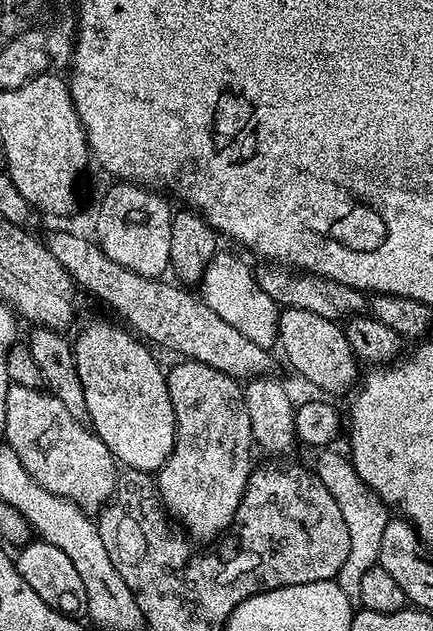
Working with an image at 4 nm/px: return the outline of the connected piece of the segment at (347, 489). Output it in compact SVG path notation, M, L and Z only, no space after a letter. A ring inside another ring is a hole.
M327 448L320 451L315 471L317 476L339 502L339 510L343 513L344 522L348 526L350 535L350 549L347 560L340 567L340 573L336 576L337 585L347 595L347 600L351 602L353 609L361 608L362 598L360 597L360 579L368 569L377 563L379 556L380 543L383 542L383 531L389 513L388 507L384 500L378 495L373 488L367 486L354 470L352 461L335 451L335 448Z

